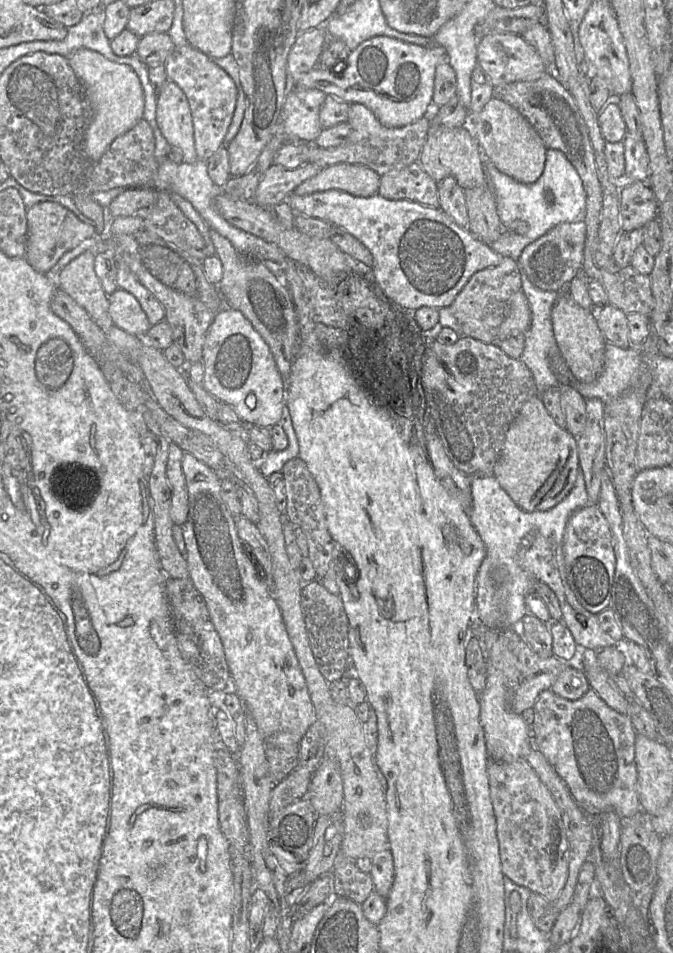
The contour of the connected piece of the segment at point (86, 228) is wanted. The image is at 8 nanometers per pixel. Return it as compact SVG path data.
M39 202L27 209L25 258L38 272L47 274L59 259L84 240L97 236L97 228L81 222L71 211L55 202Z

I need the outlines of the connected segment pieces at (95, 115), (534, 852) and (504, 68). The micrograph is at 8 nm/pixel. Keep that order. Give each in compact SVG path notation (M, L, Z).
M80 48L69 56L68 62L81 81L91 111L91 122L85 132L85 154L98 161L110 144L143 119L143 94L140 81L128 65L114 63L102 54Z
M526 759L510 763L493 761L487 765L490 798L496 819L501 869L514 883L554 902L565 886L568 875L568 840L561 811L547 787L540 780Z
M489 33L480 37L477 44L477 64L494 87L520 81L534 81L548 72L535 49L522 35L512 33Z

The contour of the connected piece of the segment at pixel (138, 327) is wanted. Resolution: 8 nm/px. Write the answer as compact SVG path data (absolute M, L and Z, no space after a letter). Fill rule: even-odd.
M117 289L109 295L109 315L113 326L139 337L150 329L146 314L138 300L129 292Z

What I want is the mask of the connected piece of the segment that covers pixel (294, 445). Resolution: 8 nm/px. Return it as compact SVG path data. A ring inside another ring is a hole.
M286 404L283 407L282 416L278 425L282 427L288 438L287 447L282 451L264 452L260 459L252 462L265 478L269 477L272 473L281 472L287 461L298 457L298 441Z

